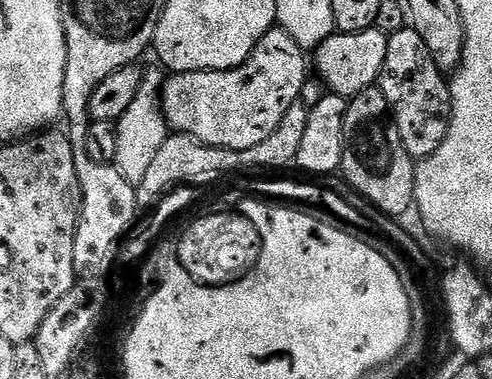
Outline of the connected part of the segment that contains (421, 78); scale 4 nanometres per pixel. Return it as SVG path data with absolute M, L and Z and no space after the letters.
M406 27L388 34L387 59L383 59L381 73L377 77L376 88L383 91L387 99L389 113L393 117L393 126L397 128L403 151L420 163L426 157L439 151L439 143L447 139L447 127L451 119L450 82L444 77L442 66L431 59L427 43L412 27Z

